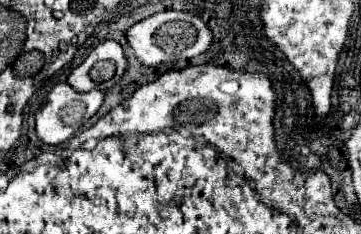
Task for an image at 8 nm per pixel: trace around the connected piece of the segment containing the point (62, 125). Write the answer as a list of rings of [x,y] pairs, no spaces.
[[[57,83],[47,97],[47,103],[37,111],[37,135],[43,143],[47,145],[59,145],[73,137],[81,127],[83,127],[83,117],[85,123],[97,113],[97,109],[103,105],[105,93],[101,89],[93,89],[87,93],[77,93],[71,89],[69,83]]]

